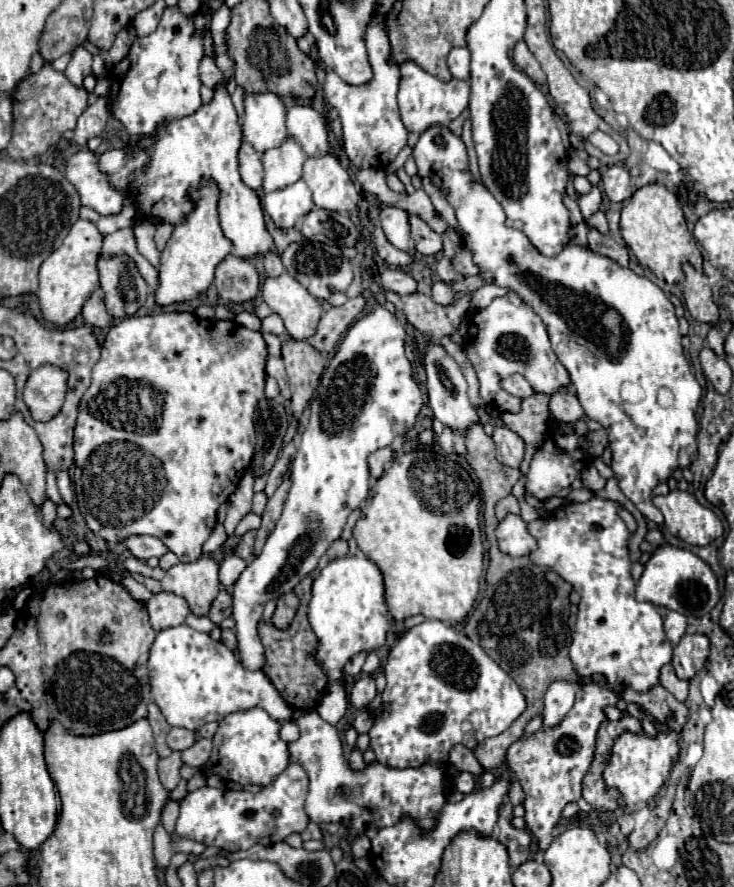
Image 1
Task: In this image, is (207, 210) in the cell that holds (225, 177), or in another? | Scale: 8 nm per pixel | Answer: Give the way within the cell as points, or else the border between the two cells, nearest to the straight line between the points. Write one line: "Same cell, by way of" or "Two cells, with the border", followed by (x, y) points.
Two cells, with the border (207, 181), (216, 183), (217, 190), (220, 191), (218, 207), (220, 227), (223, 229), (224, 235), (234, 244), (233, 252)

